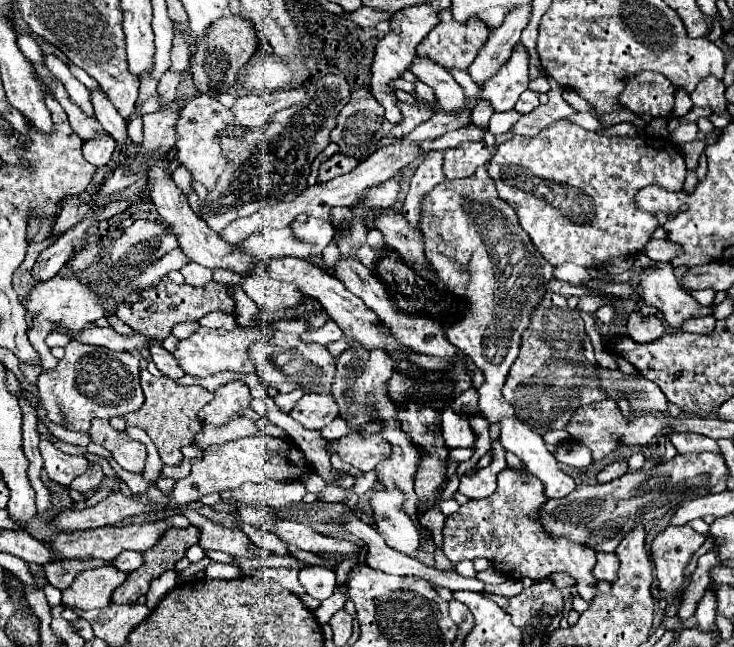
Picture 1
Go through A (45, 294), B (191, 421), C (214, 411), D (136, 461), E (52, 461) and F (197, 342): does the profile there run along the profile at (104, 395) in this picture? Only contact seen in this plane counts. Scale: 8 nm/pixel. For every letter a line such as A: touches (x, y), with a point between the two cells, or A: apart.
A: touches (46, 370)
B: touches (142, 393)
C: apart
D: touches (96, 418)
E: apart
F: apart

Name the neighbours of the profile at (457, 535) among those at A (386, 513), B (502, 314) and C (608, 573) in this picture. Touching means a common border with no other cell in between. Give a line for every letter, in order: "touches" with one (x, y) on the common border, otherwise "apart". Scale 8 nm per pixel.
A: apart
B: touches (538, 479)
C: touches (594, 568)

